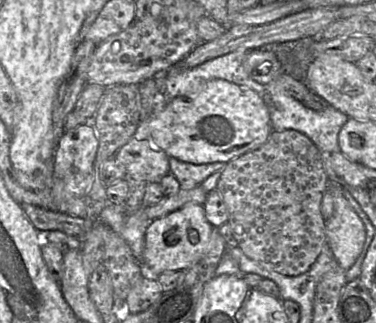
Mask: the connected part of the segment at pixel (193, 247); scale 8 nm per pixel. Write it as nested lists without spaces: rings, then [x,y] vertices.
[[[189,203],[150,222],[145,233],[141,257],[144,275],[158,276],[163,272],[186,270],[195,265],[208,251],[213,226],[205,216],[203,205]]]

